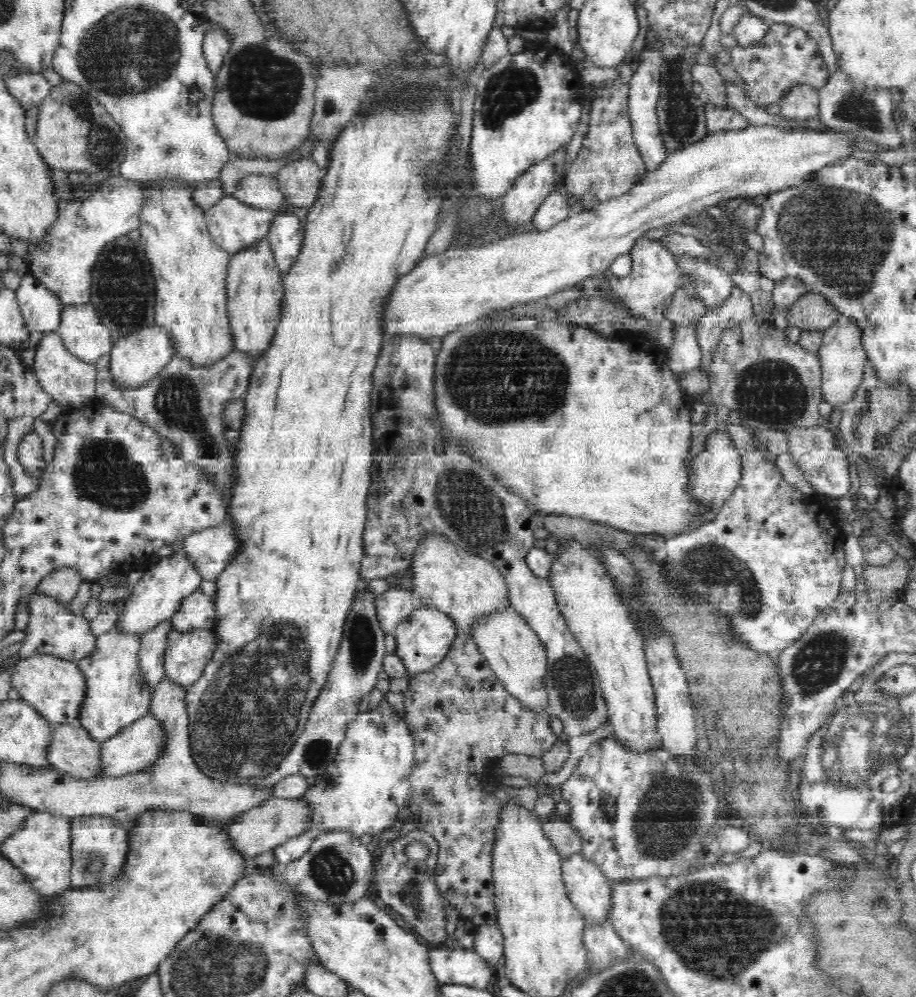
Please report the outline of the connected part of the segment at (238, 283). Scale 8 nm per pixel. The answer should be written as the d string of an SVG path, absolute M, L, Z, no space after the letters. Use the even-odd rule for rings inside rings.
M261 240L256 246L232 255L227 268L227 313L229 316L229 338L231 338L232 352L244 354L244 357L255 366L264 359L268 350L271 350L276 328L280 324L282 314L282 300L285 294L283 273L275 265L275 258L269 244Z

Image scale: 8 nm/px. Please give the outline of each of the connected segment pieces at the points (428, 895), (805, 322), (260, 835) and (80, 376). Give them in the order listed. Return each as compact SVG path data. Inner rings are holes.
M413 830L396 842L383 848L382 858L375 866L376 887L380 899L404 918L403 924L412 928L425 943L440 943L447 941L446 915L444 907L447 904L433 880L439 847L430 834ZM412 844L420 844L426 849L426 858L415 860L407 854Z
M806 292L799 296L788 311L788 326L801 329L828 328L841 314L828 297L818 292Z
M275 797L252 811L244 812L228 830L237 844L237 850L247 857L256 857L312 831L315 828L314 816L316 807L306 797Z
M46 332L36 346L36 358L33 366L34 377L44 393L63 407L80 407L95 397L98 368L94 363L81 360L65 347L62 337L57 332Z

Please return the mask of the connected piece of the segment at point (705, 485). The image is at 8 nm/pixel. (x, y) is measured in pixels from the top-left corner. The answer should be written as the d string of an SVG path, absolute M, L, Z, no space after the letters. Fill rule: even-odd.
M728 430L713 431L707 436L700 457L692 459L690 470L691 492L699 500L712 505L714 510L720 510L726 500L730 499L738 488L742 476L742 454L736 450L730 432Z

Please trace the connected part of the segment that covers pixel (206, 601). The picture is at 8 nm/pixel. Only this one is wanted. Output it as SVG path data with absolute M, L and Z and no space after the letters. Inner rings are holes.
M198 587L184 597L172 616L175 630L188 632L196 628L215 628L218 622L215 597Z

